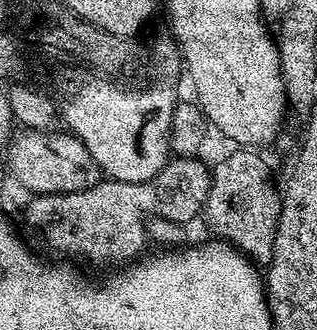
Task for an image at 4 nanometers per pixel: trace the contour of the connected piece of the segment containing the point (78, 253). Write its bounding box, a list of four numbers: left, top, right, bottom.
[23,156,211,268]

